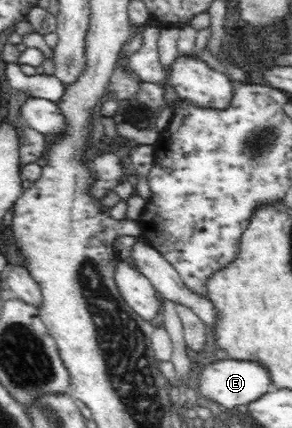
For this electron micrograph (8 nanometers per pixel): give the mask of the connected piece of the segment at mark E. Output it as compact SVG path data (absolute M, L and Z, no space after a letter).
M229 358L217 360L205 365L198 376L199 387L197 392L201 401L205 398L211 399L225 410L235 407L244 408L274 389L272 375L269 374L268 367L259 360Z

